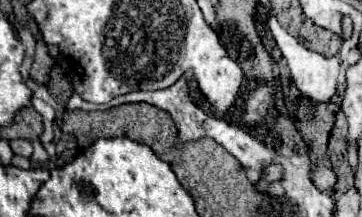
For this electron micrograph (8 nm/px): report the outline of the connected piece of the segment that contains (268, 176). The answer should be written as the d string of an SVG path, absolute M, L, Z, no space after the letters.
M270 163L270 165L266 165L266 167L260 171L260 179L258 179L258 183L254 183L254 187L256 187L256 191L266 193L266 187L268 187L270 183L274 183L274 181L280 181L280 179L284 179L282 167L280 167L278 163Z

